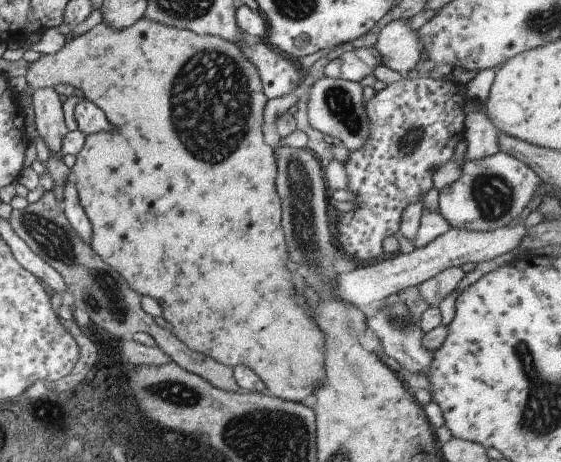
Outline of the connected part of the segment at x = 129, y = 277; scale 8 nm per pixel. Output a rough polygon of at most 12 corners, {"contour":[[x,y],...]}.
{"contour":[[99,23],[24,76],[110,127],[90,246],[191,351],[303,404],[258,69]]}

